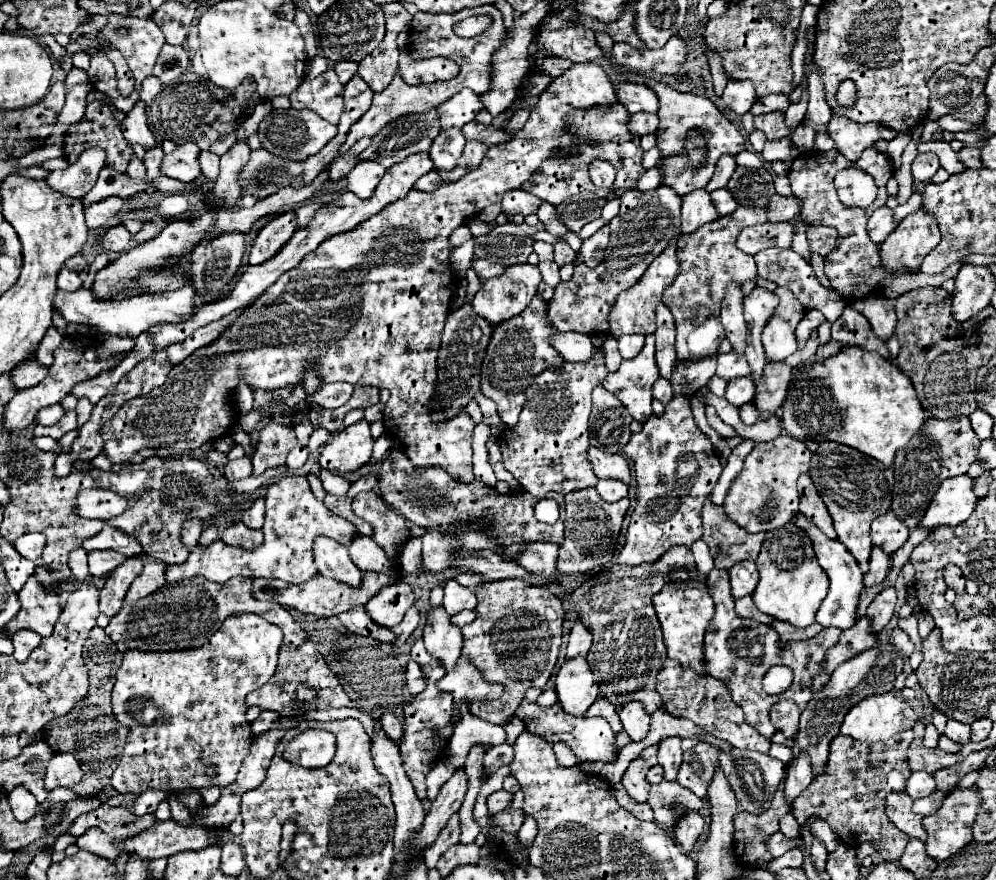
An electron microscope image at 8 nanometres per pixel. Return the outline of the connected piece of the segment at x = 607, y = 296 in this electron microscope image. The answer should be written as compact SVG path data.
M657 187L653 191L629 189L621 197L619 215L611 219L611 241L605 251L605 259L589 269L585 263L575 265L571 281L559 283L555 295L549 301L549 319L557 331L577 331L585 335L609 333L609 311L617 301L617 295L633 287L645 273L649 263L667 247L671 235L679 235L681 197L671 187Z

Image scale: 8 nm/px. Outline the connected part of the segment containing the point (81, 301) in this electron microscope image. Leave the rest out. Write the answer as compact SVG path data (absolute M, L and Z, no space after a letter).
M189 283L169 293L137 295L127 299L97 299L91 289L79 289L73 293L57 291L55 295L55 309L59 309L59 313L63 313L67 321L89 325L103 335L117 335L117 337L131 337L131 339L135 339L139 333L147 331L157 323L179 323L189 319L195 305L197 305L197 295L193 287L189 287Z

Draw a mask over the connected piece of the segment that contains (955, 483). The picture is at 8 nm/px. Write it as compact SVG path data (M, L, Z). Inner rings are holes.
M967 473L961 477L945 479L945 483L941 483L941 487L937 489L937 495L933 497L919 525L927 529L935 529L939 525L955 527L963 523L975 509L975 503L979 501L973 487L975 487L975 479L969 477Z

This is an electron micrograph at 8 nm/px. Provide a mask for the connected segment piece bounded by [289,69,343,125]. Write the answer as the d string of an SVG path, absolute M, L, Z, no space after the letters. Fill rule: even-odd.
M329 69L313 81L303 81L289 99L293 109L313 109L325 121L337 125L343 111L343 85L337 73Z

